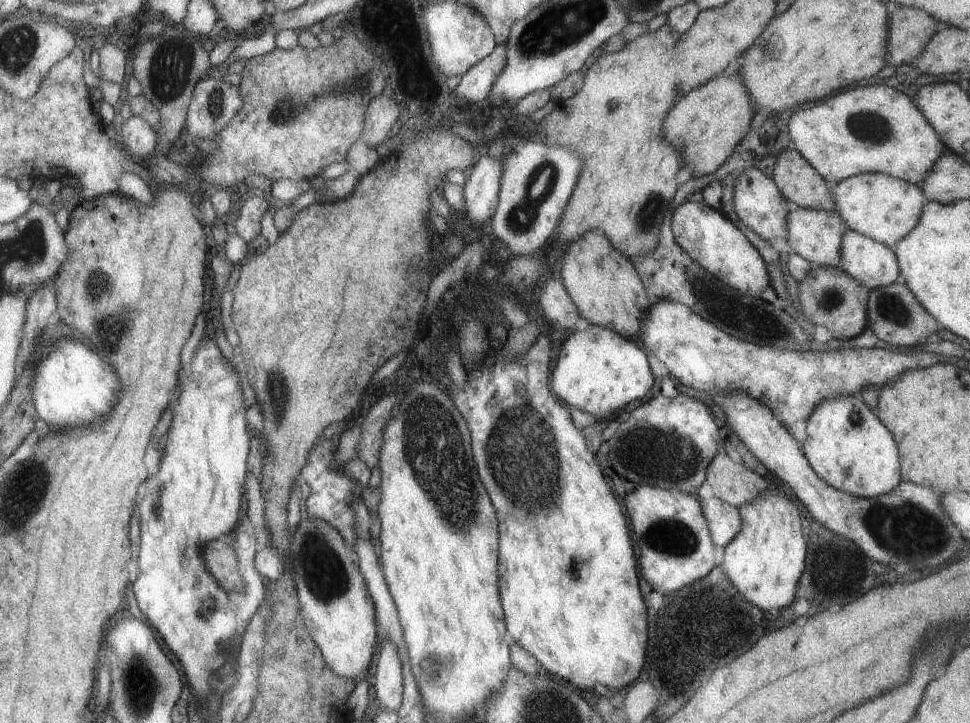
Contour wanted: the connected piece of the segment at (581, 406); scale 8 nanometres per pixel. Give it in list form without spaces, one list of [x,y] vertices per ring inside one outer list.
[[[590,324],[585,330],[567,333],[551,372],[549,387],[564,405],[590,414],[597,424],[603,424],[612,418],[614,410],[623,408],[631,400],[640,400],[651,390],[655,380],[649,371],[647,355],[611,328]]]

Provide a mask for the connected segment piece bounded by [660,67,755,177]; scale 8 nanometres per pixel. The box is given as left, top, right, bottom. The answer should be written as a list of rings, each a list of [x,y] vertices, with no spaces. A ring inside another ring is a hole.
[[[736,68],[679,96],[661,123],[662,139],[678,152],[683,166],[689,166],[693,177],[712,173],[735,150],[743,132],[755,114]]]

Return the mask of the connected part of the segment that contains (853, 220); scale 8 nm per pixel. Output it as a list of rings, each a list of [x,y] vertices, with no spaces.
[[[861,173],[836,183],[827,183],[835,211],[849,231],[893,248],[918,223],[928,198],[918,185],[881,173]]]

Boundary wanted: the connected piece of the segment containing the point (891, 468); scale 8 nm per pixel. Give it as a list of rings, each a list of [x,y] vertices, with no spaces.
[[[857,394],[821,401],[805,422],[802,453],[813,472],[830,487],[854,497],[871,498],[891,492],[900,483],[898,446],[893,435]]]

